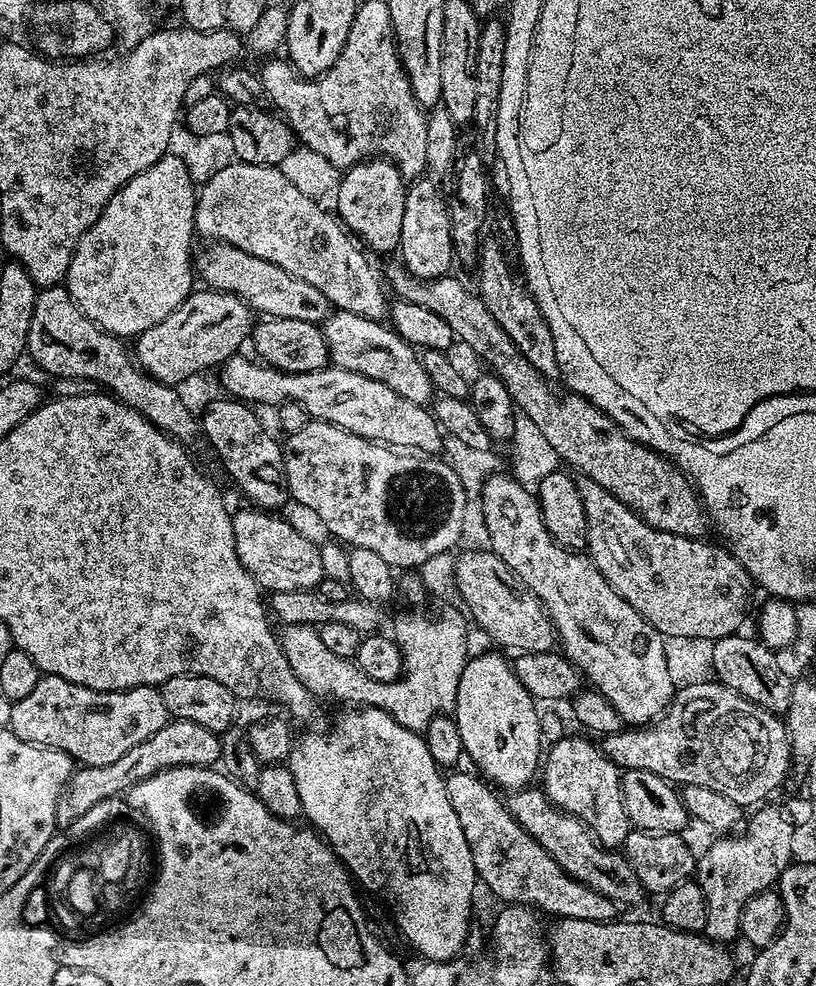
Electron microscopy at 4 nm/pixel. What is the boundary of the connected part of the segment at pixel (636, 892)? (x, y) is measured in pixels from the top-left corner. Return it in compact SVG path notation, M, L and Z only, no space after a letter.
M528 786L517 791L512 801L506 804L512 817L518 821L520 827L544 847L552 856L561 870L567 872L573 880L587 884L594 892L607 896L613 901L636 900L642 896L642 889L625 857L609 850L596 842L596 837L589 832L580 820L560 811L546 793L536 786Z

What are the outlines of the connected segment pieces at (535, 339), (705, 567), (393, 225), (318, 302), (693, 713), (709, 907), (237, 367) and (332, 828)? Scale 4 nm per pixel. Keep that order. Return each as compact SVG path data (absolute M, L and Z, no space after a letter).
M485 239L481 243L474 265L475 271L480 271L480 288L478 287L480 301L486 306L486 310L490 310L490 314L494 314L494 322L498 322L502 330L506 330L506 335L518 350L518 354L522 354L522 358L526 358L526 362L530 362L530 366L534 366L534 370L545 381L552 382L552 379L555 381L561 369L558 366L552 337L553 325L544 317L543 307L539 303L536 305L535 298L516 281L515 274L504 258L506 252L500 247L499 239L491 239Z
M577 475L575 481L582 506L586 510L589 529L594 530L595 535L597 532L600 536L616 540L616 580L614 576L612 588L650 626L657 628L661 636L706 638L715 642L741 631L740 623L748 612L748 595L754 589L754 581L727 547L715 548L712 544L702 544L704 542L698 538L659 532L656 528L649 527L631 508L599 488L588 476Z
M383 158L364 160L363 163L354 165L341 175L338 202L334 212L341 225L369 253L395 253L399 249L402 234L405 191L406 181L395 164Z
M212 246L205 256L195 257L194 268L199 279L201 276L208 283L205 285L209 289L229 292L231 296L244 301L253 313L264 318L278 320L288 318L298 322L323 325L324 321L334 312L332 303L328 301L326 294L322 294L322 290L314 290L310 282L302 282L302 278L294 278L286 274L286 270L237 248Z
M701 682L681 687L678 698L673 699L668 711L651 726L639 730L621 730L605 735L598 747L617 768L637 768L650 770L673 786L709 788L730 802L741 806L759 805L775 788L784 784L788 771L793 771L792 747L788 741L785 721L775 712L767 712L742 698L734 690L719 682Z
M760 806L755 809L756 812L753 814L752 817L747 820L746 823L743 825L744 833L741 836L736 836L737 834L726 834L723 835L721 838L716 838L716 841L713 842L712 845L709 846L708 849L705 850L703 853L702 851L699 853L697 862L696 862L696 870L694 873L694 879L697 884L699 884L700 889L702 890L702 894L706 898L706 926L703 930L703 935L707 936L709 940L712 941L713 944L719 946L728 946L731 945L731 940L739 937L740 933L740 919L742 918L744 906L748 900L754 899L757 895L761 892L769 891L779 881L781 874L784 873L788 869L788 865L793 863L794 856L792 856L792 835L796 832L796 824L792 821L792 816L790 813L787 812L784 808L764 808L768 806Z
M237 354L224 361L219 375L229 397L249 406L256 406L256 403L274 406L289 402L300 404L311 419L337 424L355 436L383 442L397 450L439 453L436 451L440 448L442 428L431 411L400 397L390 386L374 378L335 366L322 368L319 372L279 372L263 362L249 360L244 354Z
M357 707L357 712L344 712L332 724L332 729L325 736L304 736L295 741L292 751L286 761L286 767L292 771L294 786L298 786L298 798L302 798L302 816L308 819L307 823L326 841L329 848L336 853L345 869L350 873L351 879L360 884L368 892L381 892L386 903L392 907L396 915L396 924L400 927L402 935L408 939L408 944L424 956L428 962L448 962L459 954L460 948L465 947L472 920L472 891L478 888L476 867L470 854L470 846L466 842L466 834L462 834L462 822L454 814L450 800L444 790L441 769L434 762L430 750L426 746L423 735L412 732L399 724L389 712L381 708Z

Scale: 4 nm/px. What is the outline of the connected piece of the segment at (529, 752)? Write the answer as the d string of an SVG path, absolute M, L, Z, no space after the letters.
M484 652L481 656L473 655L465 664L458 682L454 719L467 759L472 759L493 785L520 790L533 783L532 775L537 775L542 760L541 713L536 708L537 701L518 682L509 661L507 664L502 657Z

